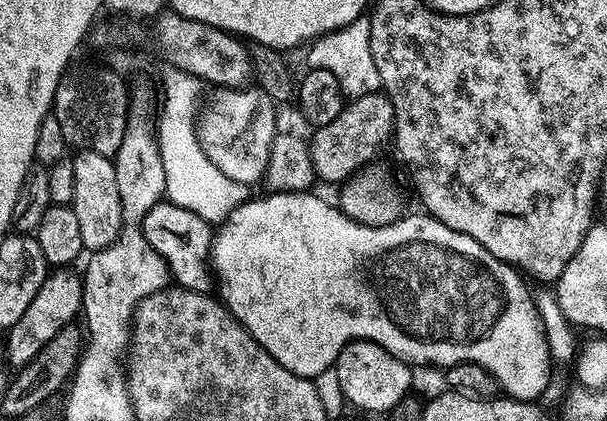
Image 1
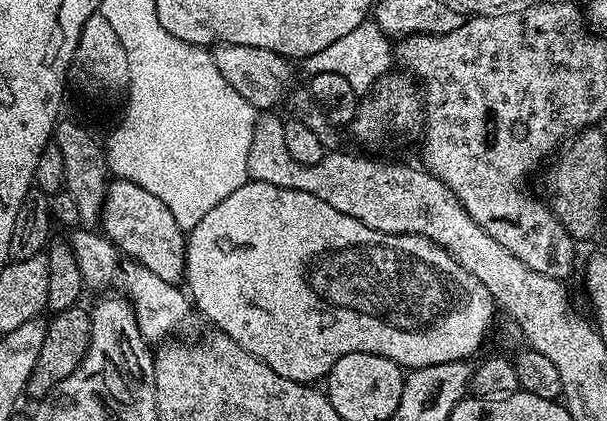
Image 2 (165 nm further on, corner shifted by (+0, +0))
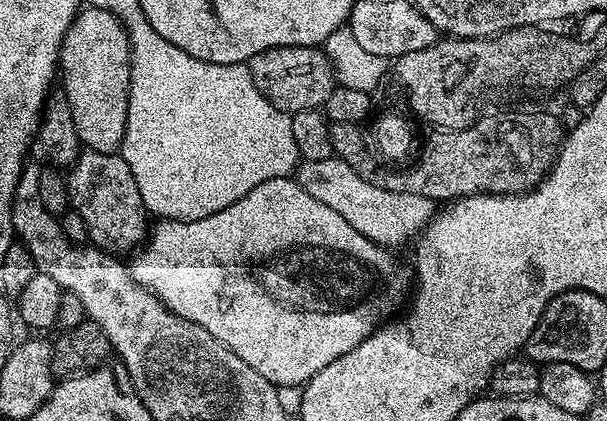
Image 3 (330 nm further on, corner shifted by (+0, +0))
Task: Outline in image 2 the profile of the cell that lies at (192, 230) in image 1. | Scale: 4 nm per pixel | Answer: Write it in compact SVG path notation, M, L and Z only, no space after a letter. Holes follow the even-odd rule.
M113 179L104 193L104 208L100 211L98 224L103 235L123 255L125 252L129 261L150 270L150 274L158 274L162 282L179 285L185 279L188 249L185 229L174 222L174 214L170 214L170 209L160 199L154 198L150 190L142 190L142 186L129 180Z

